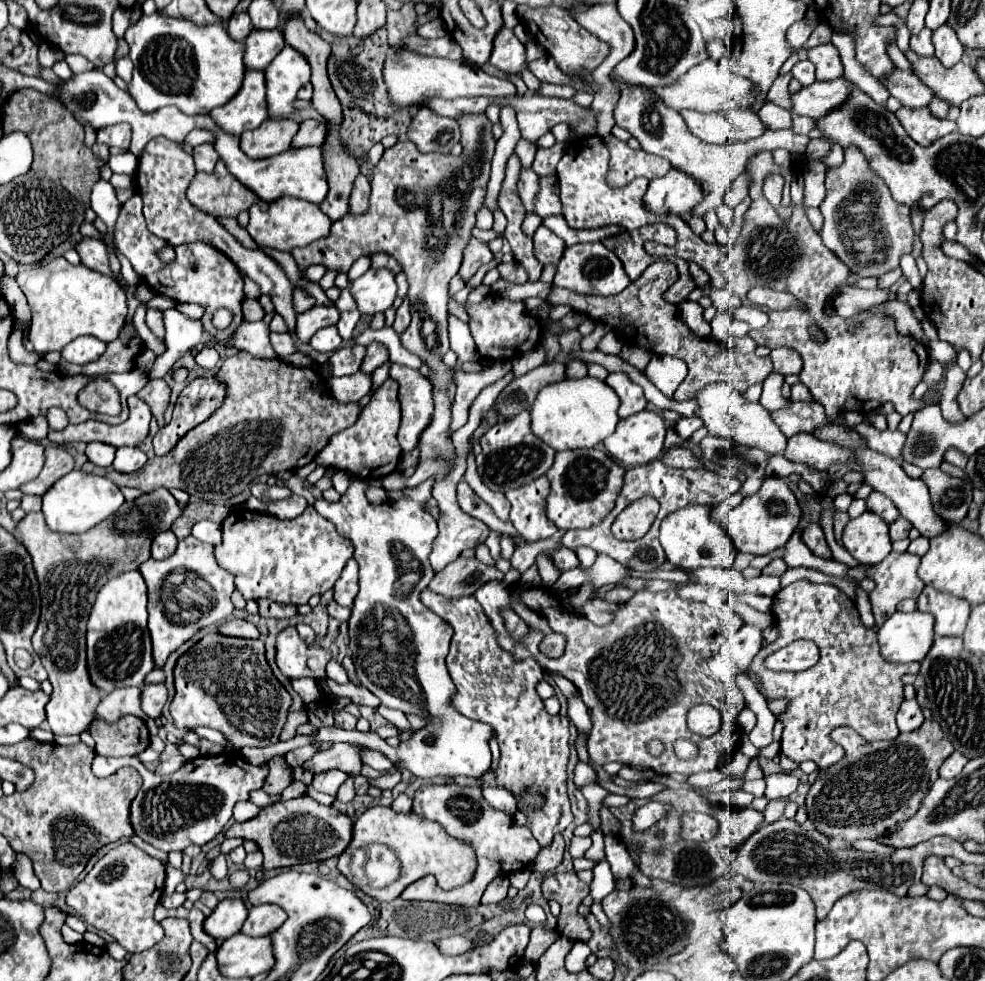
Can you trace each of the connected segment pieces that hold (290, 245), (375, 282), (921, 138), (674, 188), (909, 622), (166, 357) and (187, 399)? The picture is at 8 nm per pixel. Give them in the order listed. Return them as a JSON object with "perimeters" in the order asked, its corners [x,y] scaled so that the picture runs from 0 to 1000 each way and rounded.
{"perimeters":[[[[287,200],[279,206],[273,208],[273,214],[265,214],[263,208],[257,208],[253,212],[255,224],[251,228],[251,236],[255,239],[255,243],[263,249],[263,251],[273,251],[273,253],[281,253],[281,255],[297,255],[302,251],[314,251],[320,245],[326,245],[332,241],[332,234],[336,230],[336,224],[326,216],[324,210],[312,206],[312,204],[304,204],[304,202],[295,202],[295,200]]],[[[375,273],[369,281],[356,287],[356,300],[362,306],[366,320],[383,320],[391,318],[399,312],[403,302],[401,279],[391,273]]],[[[915,110],[909,115],[913,120],[915,128],[921,133],[921,137],[933,147],[933,149],[945,149],[949,143],[953,143],[955,139],[970,135],[972,126],[963,124],[963,122],[953,122],[949,120],[941,110]]],[[[681,173],[681,177],[661,183],[653,200],[653,212],[661,218],[695,218],[710,206],[710,194],[697,177]]],[[[909,624],[890,644],[896,671],[903,675],[935,675],[947,659],[949,630],[939,624]]],[[[178,314],[168,316],[165,318],[168,324],[168,334],[170,334],[170,343],[168,343],[168,351],[170,357],[165,363],[161,363],[151,379],[151,385],[165,385],[178,367],[182,367],[192,355],[196,353],[204,353],[204,351],[218,351],[216,345],[212,345],[210,340],[206,340],[206,334],[202,332],[202,326],[194,326],[190,322],[186,322],[184,318],[180,318]]],[[[216,381],[216,383],[202,383],[202,385],[198,385],[192,393],[188,393],[186,400],[182,402],[178,414],[176,414],[176,426],[174,426],[174,430],[172,430],[168,436],[163,436],[163,438],[157,442],[157,446],[155,446],[157,463],[159,463],[159,465],[170,463],[194,436],[198,436],[200,432],[208,430],[208,428],[226,412],[228,404],[230,404],[228,391],[226,391],[218,381]]]]}

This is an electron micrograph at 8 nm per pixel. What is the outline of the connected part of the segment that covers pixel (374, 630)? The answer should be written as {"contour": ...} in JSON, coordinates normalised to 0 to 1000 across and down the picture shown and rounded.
{"contour":[[[362,487],[344,512],[320,512],[322,522],[336,530],[344,544],[352,546],[360,555],[360,571],[364,573],[364,603],[360,612],[377,612],[373,618],[360,618],[358,614],[354,630],[356,670],[351,669],[348,678],[356,696],[375,701],[391,720],[403,722],[413,730],[425,728],[440,734],[404,762],[395,760],[383,746],[369,748],[364,744],[352,745],[334,740],[326,742],[318,750],[299,750],[291,756],[281,756],[279,760],[245,765],[245,771],[251,773],[251,777],[263,779],[271,777],[279,769],[291,769],[293,765],[316,756],[352,756],[387,766],[399,777],[400,789],[374,795],[376,801],[387,805],[398,805],[407,796],[405,785],[415,785],[423,793],[486,793],[498,781],[498,765],[494,756],[498,740],[470,732],[470,728],[458,720],[462,699],[452,681],[458,640],[425,614],[427,601],[431,601],[442,587],[436,577],[436,565],[440,561],[440,550],[444,548],[444,532],[427,520],[427,514],[438,508],[440,487],[431,489],[423,497],[408,498],[410,507],[403,512],[377,514],[371,506],[371,497],[373,491]]]}

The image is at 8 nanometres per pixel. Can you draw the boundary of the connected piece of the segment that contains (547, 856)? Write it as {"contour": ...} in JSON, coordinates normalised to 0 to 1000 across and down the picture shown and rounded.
{"contour":[[[565,850],[565,854],[561,854],[561,858],[555,864],[547,866],[543,877],[539,879],[539,887],[543,889],[563,887],[572,877],[572,866],[574,866],[574,856],[570,850]]]}

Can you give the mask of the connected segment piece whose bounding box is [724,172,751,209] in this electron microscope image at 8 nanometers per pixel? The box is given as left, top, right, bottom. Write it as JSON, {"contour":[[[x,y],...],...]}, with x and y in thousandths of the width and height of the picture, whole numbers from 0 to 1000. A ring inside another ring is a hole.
{"contour":[[[758,175],[751,177],[737,197],[735,207],[742,213],[745,213],[755,202],[760,199],[761,188],[762,183]]]}

